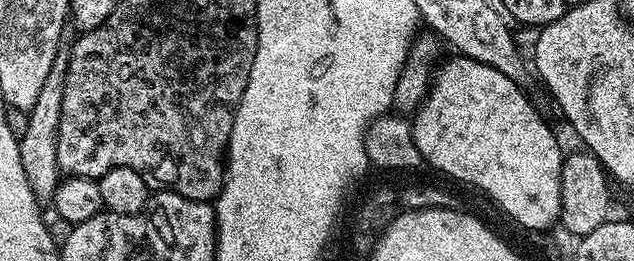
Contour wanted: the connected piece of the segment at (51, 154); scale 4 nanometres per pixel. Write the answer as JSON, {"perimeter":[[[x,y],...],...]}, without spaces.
{"perimeter":[[[60,49],[54,57],[54,65],[50,65],[50,73],[42,84],[42,93],[38,93],[38,101],[26,112],[28,119],[24,123],[24,132],[19,132],[20,156],[22,170],[26,173],[26,181],[30,181],[30,189],[41,204],[51,204],[56,186],[60,184],[62,172],[58,165],[58,121],[62,117],[62,89],[64,78],[68,72],[68,51]]]}

